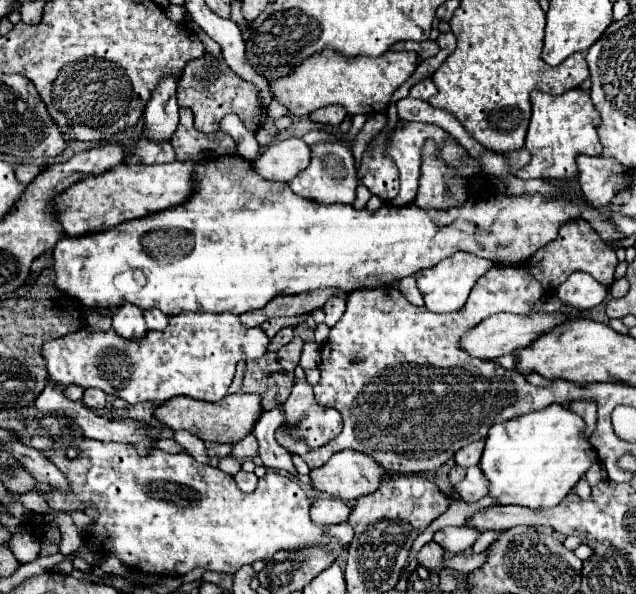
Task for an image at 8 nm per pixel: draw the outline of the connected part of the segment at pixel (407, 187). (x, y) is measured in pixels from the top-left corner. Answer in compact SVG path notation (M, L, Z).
M402 123L400 129L394 131L388 155L398 165L400 171L400 193L390 203L396 207L404 207L414 203L416 189L418 189L418 177L420 177L420 161L422 161L422 145L426 139L434 139L438 149L444 139L450 135L444 133L436 125L428 123Z

